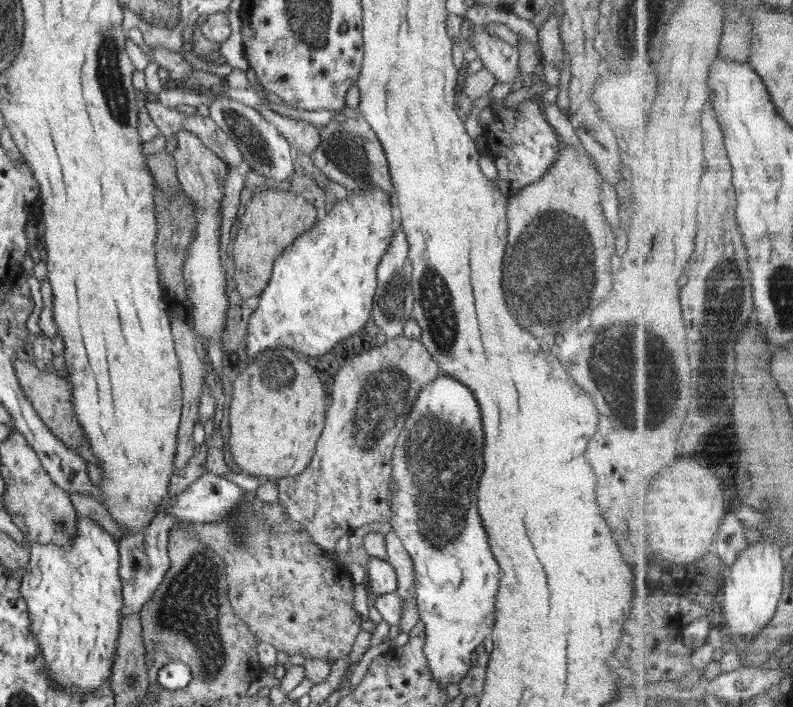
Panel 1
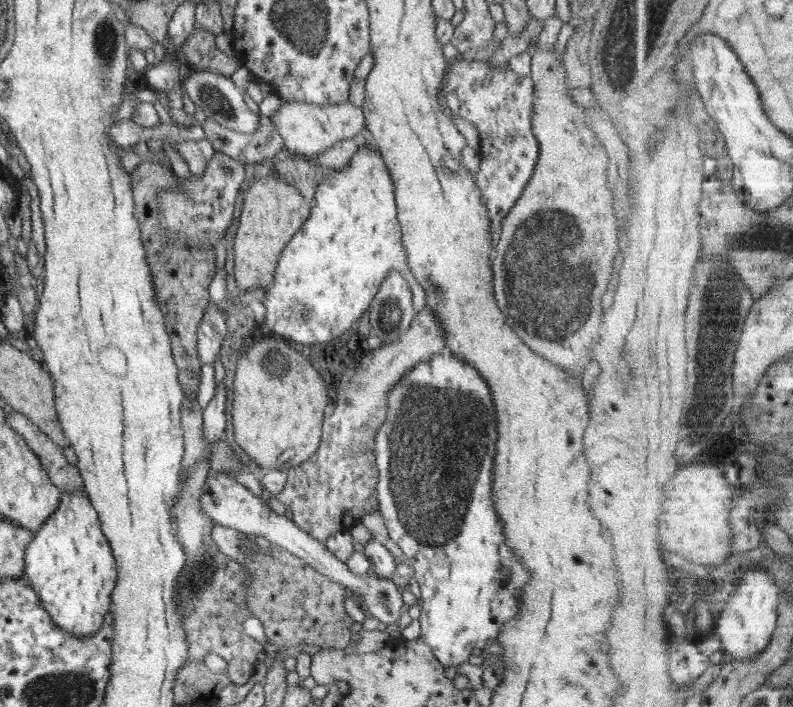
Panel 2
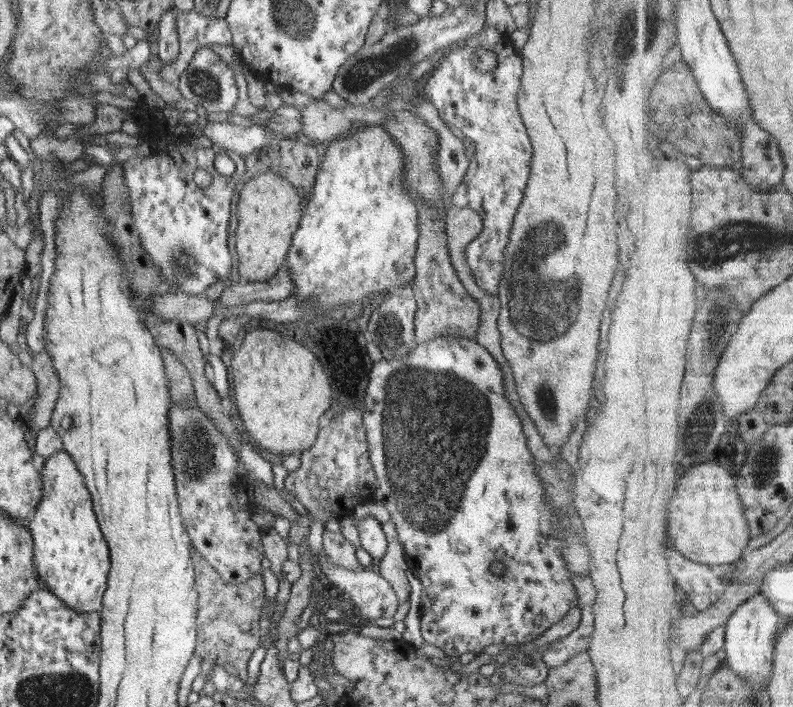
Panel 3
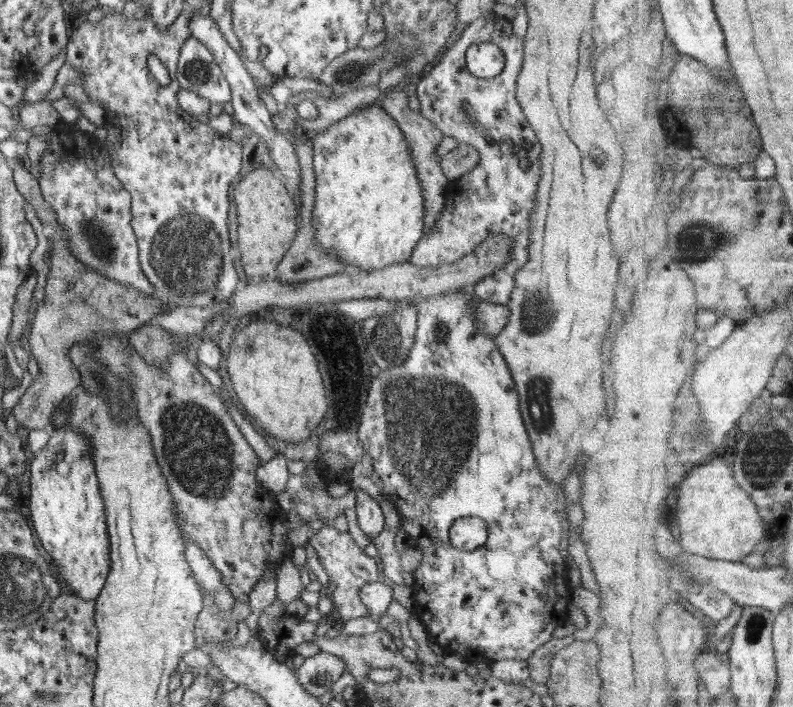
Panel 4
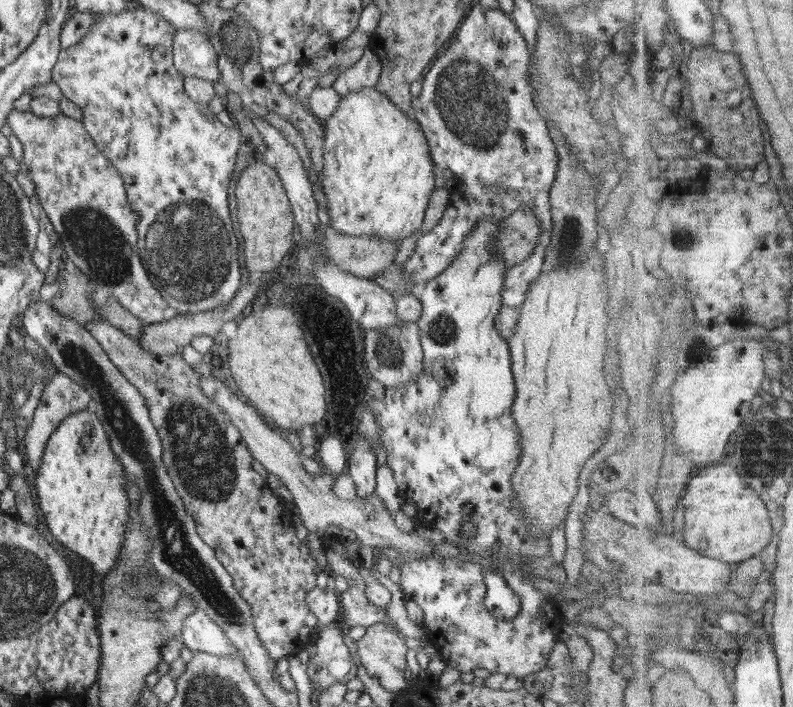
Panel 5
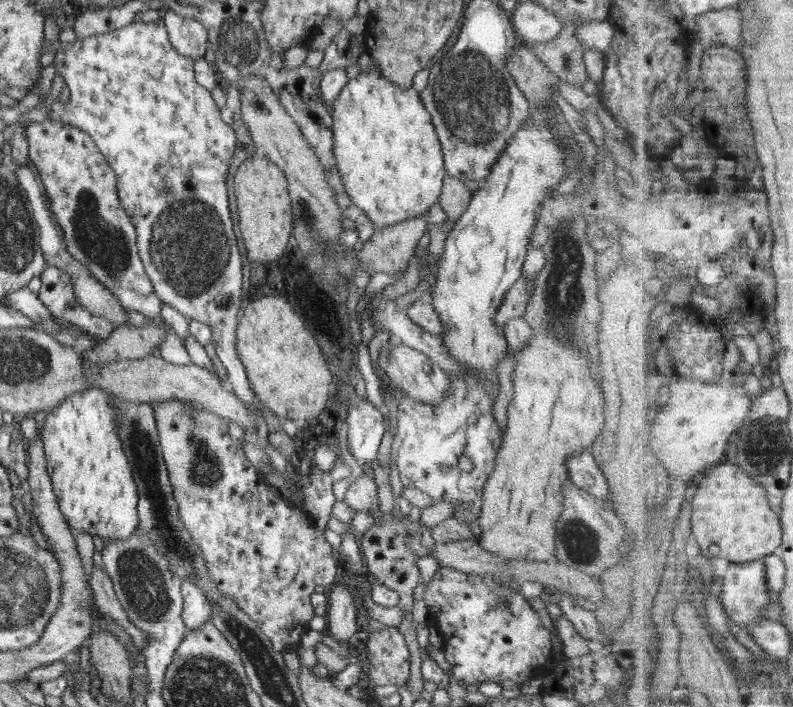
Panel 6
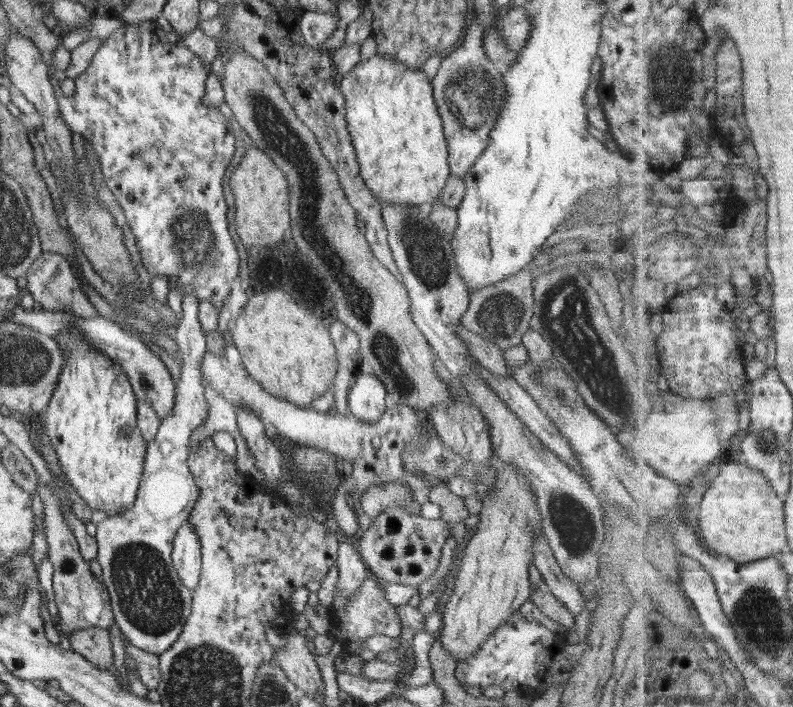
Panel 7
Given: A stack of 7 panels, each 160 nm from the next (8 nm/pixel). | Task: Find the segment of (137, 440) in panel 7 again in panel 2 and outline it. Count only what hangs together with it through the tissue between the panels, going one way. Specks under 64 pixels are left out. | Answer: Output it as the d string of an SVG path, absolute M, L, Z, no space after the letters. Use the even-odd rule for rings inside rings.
M60 490L57 508L27 543L21 578L39 598L52 623L74 637L92 635L111 604L116 566L86 492Z

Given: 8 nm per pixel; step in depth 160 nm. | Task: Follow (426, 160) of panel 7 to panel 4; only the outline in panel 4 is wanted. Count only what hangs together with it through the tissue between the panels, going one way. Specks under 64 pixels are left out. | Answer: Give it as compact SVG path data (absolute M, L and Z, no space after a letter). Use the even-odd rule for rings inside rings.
M370 103L355 109L351 114L349 113L345 118L341 118L332 124L320 134L317 133L315 137L311 137L312 143L312 169L314 172L314 205L310 211L310 223L314 228L314 237L317 242L334 257L337 257L345 266L345 269L359 271L372 271L382 269L387 265L393 263L402 263L407 261L415 243L418 238L421 238L424 230L424 198L421 187L417 180L417 173L412 163L411 150L407 146L405 138L398 127L398 124L384 112L379 106Z

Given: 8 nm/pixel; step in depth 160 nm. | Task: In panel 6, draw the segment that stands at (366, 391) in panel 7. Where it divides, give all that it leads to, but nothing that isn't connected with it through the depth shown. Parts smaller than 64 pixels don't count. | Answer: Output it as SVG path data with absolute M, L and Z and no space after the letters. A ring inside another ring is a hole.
M357 400L349 404L349 410L345 412L346 442L349 453L353 456L359 466L366 464L371 466L376 460L377 450L379 448L381 436L383 436L383 410L378 409L369 400Z

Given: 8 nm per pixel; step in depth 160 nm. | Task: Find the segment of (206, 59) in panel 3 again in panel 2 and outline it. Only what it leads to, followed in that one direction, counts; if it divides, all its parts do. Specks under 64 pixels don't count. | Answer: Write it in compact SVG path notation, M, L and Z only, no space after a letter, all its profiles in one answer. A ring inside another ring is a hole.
M190 68L181 80L181 86L187 98L194 104L196 109L201 111L206 118L214 120L222 127L251 134L258 127L259 114L255 115L243 101L242 92L233 85L233 82L226 75L207 69Z

